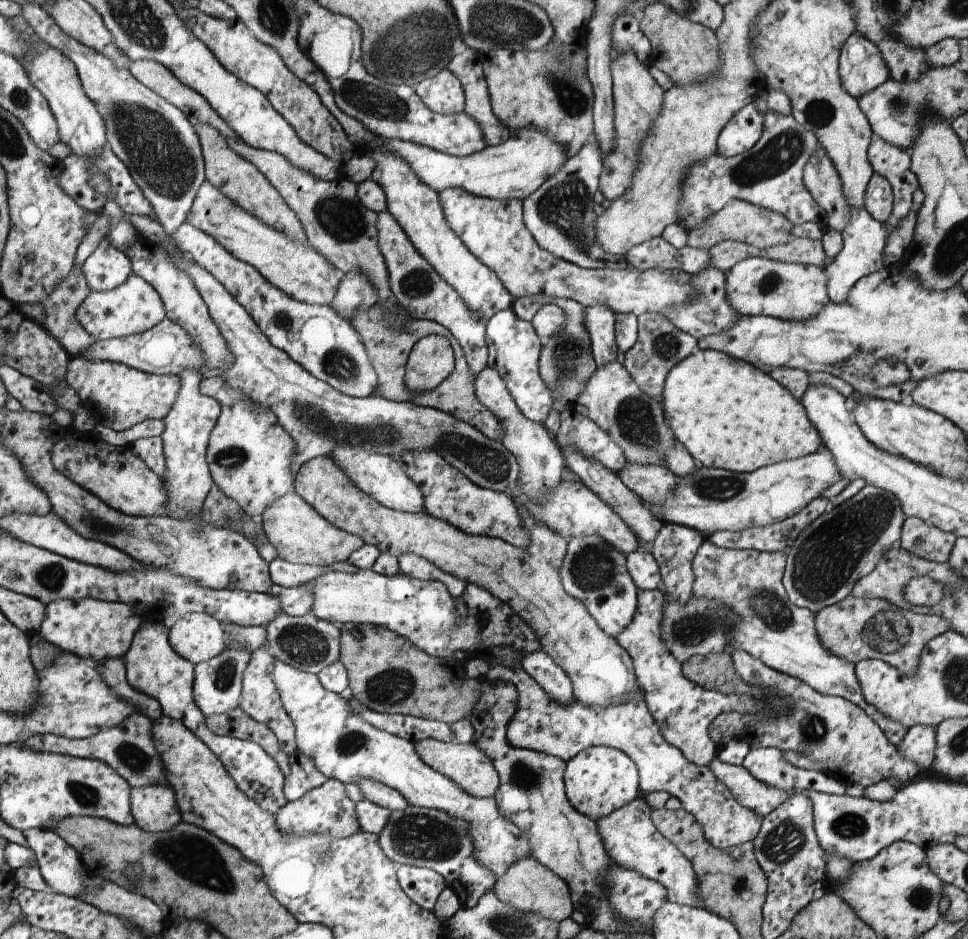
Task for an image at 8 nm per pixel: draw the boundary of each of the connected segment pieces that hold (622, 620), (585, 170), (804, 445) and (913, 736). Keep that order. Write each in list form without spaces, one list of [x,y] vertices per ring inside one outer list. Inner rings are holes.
[[[583,536],[569,541],[568,552],[561,568],[561,579],[567,592],[581,600],[605,633],[614,638],[633,622],[633,616],[637,612],[639,603],[637,600],[639,590],[633,577],[630,576],[626,564],[627,558],[625,553],[621,553],[613,545],[608,544],[601,536]]]
[[[594,138],[582,147],[576,156],[566,159],[565,164],[559,168],[559,171],[546,179],[546,182],[537,191],[525,198],[525,224],[529,227],[529,231],[533,233],[537,243],[559,259],[570,261],[572,264],[587,269],[625,269],[630,266],[628,261],[624,257],[605,253],[596,240],[592,202],[594,202],[594,192],[599,188],[602,169],[601,152]]]
[[[696,348],[693,354],[688,355],[685,359],[682,359],[681,362],[678,362],[669,372],[668,378],[665,380],[664,391],[662,391],[661,394],[661,404],[664,408],[665,420],[668,422],[668,427],[675,436],[675,440],[684,446],[698,466],[726,469],[727,471],[737,473],[749,473],[766,465],[809,455],[810,453],[816,452],[818,447],[823,444],[816,427],[807,417],[806,409],[800,401],[794,398],[793,393],[791,393],[785,385],[774,380],[769,373],[762,372],[761,369],[752,365],[750,362],[738,360],[736,357],[716,349]]]
[[[914,725],[906,731],[896,748],[903,759],[917,764],[919,770],[930,769],[935,758],[935,727]]]

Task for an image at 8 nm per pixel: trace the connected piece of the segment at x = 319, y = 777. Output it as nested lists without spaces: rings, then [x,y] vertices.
[[[296,750],[289,756],[290,774],[285,777],[285,792],[288,802],[299,799],[313,788],[322,786],[328,778],[316,767],[310,756]]]

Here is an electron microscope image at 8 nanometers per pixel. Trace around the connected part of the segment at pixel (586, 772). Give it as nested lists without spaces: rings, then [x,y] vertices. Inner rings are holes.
[[[606,745],[591,746],[574,755],[565,768],[565,793],[578,812],[594,820],[608,816],[638,796],[637,763],[620,749]]]

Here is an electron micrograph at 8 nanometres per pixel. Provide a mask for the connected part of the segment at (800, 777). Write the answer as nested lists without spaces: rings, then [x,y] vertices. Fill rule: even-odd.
[[[764,747],[761,749],[750,750],[745,756],[742,766],[750,772],[750,774],[759,781],[777,788],[778,790],[788,791],[804,791],[812,790],[819,793],[830,793],[833,795],[846,794],[846,783],[844,780],[835,778],[816,769],[805,769],[794,766],[788,759],[785,759],[785,754],[782,750],[776,747]]]

